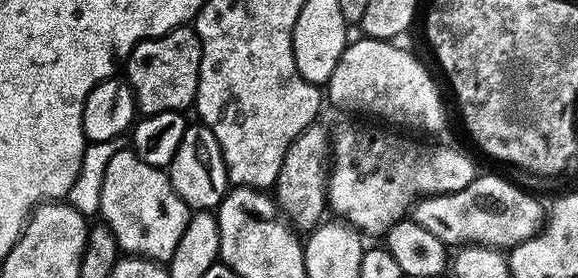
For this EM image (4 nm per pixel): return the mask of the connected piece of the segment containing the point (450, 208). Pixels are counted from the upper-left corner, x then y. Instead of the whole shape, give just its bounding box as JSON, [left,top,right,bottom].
[411,174,547,252]

